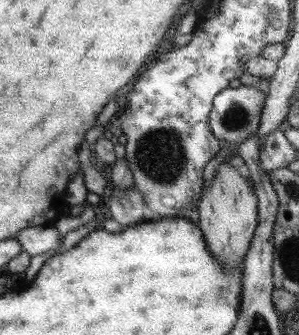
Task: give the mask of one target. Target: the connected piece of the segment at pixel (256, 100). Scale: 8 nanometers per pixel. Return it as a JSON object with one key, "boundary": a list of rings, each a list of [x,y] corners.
{"boundary":[[[248,85],[219,92],[210,111],[211,133],[230,145],[245,141],[258,131],[266,97],[262,91]]]}

